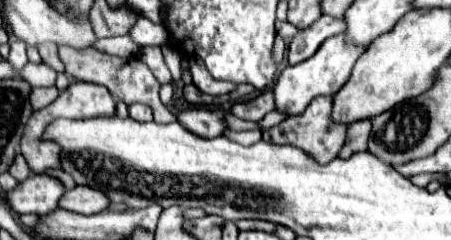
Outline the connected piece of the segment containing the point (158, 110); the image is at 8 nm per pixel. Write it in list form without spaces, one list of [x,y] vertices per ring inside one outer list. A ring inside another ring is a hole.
[[[59,48],[59,58],[63,60],[67,74],[71,80],[81,80],[81,82],[93,82],[93,84],[101,84],[105,86],[115,98],[123,100],[127,106],[133,102],[143,102],[147,106],[151,106],[155,122],[159,124],[169,124],[171,120],[177,120],[159,100],[159,80],[153,76],[153,72],[149,70],[149,66],[139,60],[139,58],[117,58],[117,56],[109,56],[103,54],[95,48],[87,48],[87,52],[75,52],[75,48]]]

